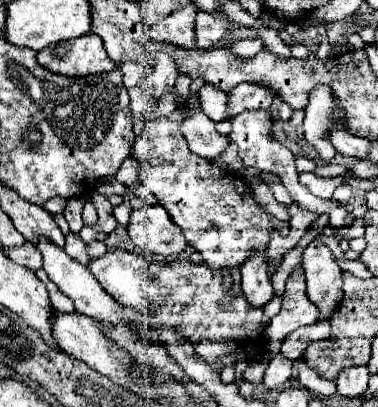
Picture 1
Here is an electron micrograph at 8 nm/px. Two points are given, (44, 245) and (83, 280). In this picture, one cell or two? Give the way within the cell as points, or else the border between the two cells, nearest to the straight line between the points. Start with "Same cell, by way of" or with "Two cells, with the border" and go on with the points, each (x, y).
Same cell, by way of (65, 262)

